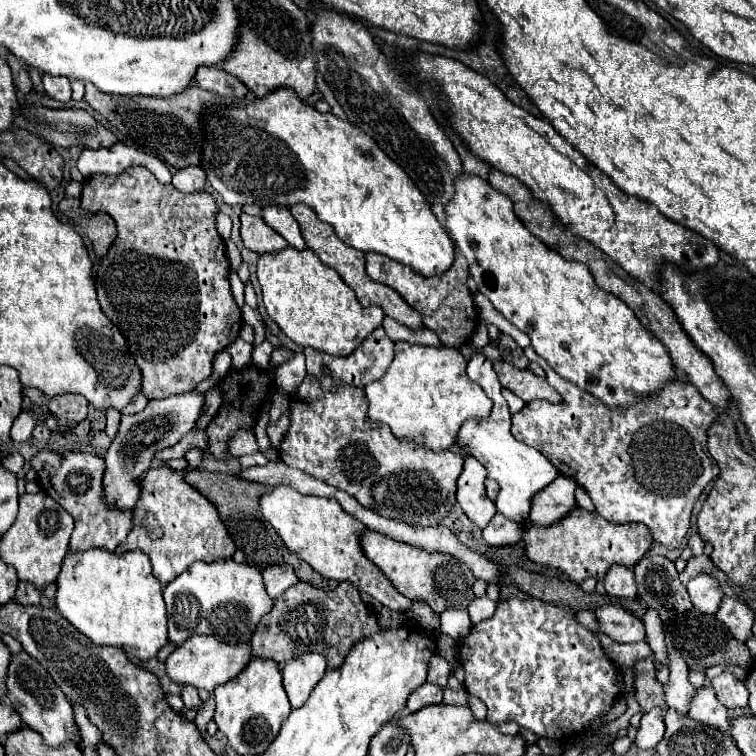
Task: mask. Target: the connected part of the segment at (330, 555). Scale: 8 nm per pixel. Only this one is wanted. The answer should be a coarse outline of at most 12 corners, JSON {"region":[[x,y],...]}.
{"region":[[276,486],[260,512],[324,578],[402,612],[402,596],[364,556],[366,526],[334,498]]}

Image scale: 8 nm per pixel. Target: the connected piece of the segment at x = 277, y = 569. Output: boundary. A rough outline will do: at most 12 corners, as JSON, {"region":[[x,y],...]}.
{"region":[[290,566],[262,570],[272,600],[300,582]]}

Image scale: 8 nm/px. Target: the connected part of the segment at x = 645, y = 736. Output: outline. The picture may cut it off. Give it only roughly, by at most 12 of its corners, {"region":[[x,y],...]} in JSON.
{"region":[[664,708],[642,716],[634,744],[656,748],[664,736]]}

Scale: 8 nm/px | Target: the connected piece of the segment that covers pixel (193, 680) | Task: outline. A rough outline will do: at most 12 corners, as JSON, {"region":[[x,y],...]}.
{"region":[[190,636],[166,660],[176,684],[208,692],[240,674],[250,644]]}

